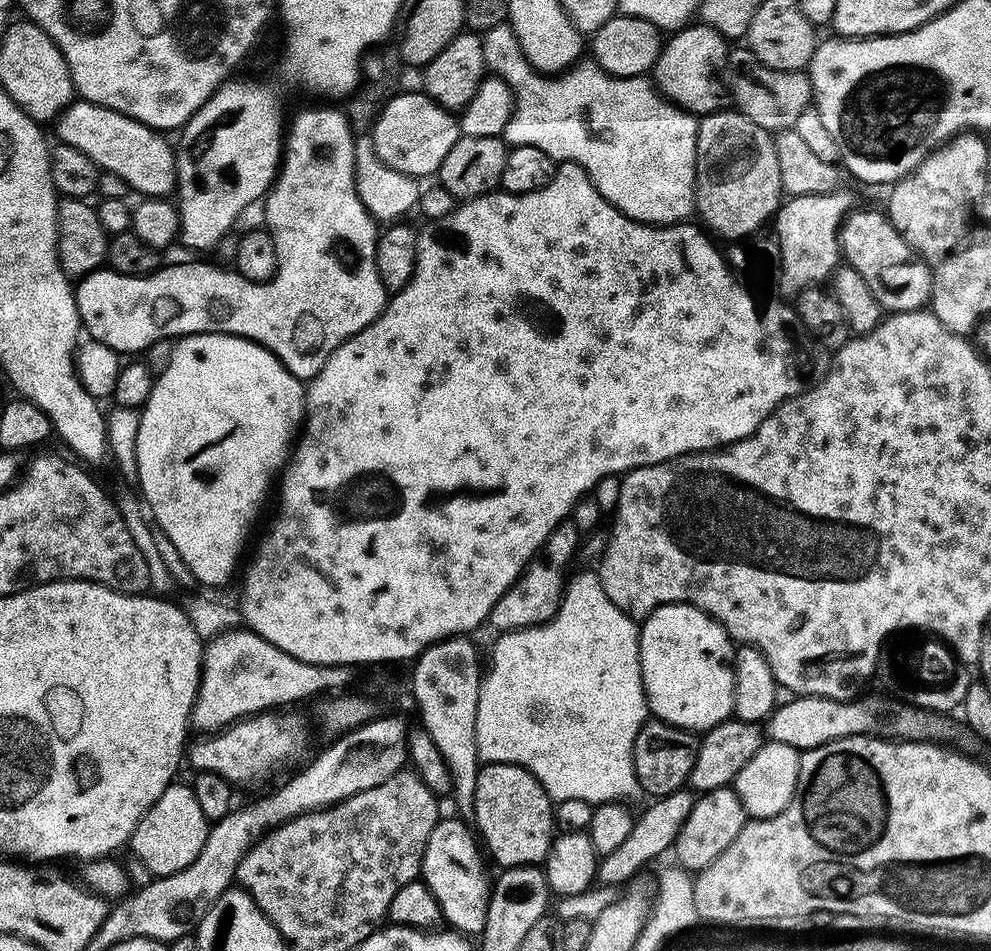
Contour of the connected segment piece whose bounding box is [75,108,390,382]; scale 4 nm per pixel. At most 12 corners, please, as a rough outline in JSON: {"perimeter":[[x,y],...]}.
{"perimeter":[[336,108],[287,125],[263,284],[216,264],[97,270],[117,354],[223,332],[311,382],[384,312],[378,221]]}

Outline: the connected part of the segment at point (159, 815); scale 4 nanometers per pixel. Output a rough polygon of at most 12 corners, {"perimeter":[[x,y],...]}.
{"perimeter":[[173,782],[132,832],[153,877],[186,870],[210,821],[194,790]]}

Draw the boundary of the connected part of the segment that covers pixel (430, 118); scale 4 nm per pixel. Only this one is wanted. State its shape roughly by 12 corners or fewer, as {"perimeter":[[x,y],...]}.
{"perimeter":[[397,91],[370,128],[386,166],[435,177],[459,119],[423,91]]}

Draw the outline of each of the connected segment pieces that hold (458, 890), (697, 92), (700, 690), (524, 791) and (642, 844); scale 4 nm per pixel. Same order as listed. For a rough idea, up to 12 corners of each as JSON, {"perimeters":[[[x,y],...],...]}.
{"perimeters":[[[441,818],[420,870],[461,934],[486,926],[490,876],[477,835]],[[696,22],[673,31],[654,83],[686,112],[721,107],[724,37]],[[692,604],[639,629],[655,719],[703,734],[733,715],[734,644]],[[485,763],[472,816],[501,869],[547,861],[554,802],[517,764]],[[691,791],[651,801],[596,880],[624,884],[671,849],[696,805]]]}

